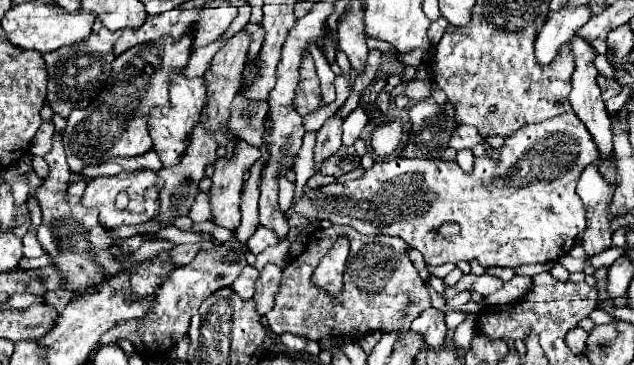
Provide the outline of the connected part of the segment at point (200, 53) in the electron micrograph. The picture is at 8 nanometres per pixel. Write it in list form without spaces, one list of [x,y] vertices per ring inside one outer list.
[[[218,39],[205,47],[195,49],[185,68],[186,77],[194,78],[203,76],[205,71],[210,67],[214,55],[227,41],[228,39]]]

